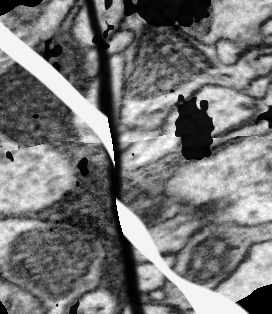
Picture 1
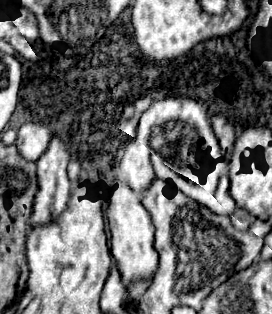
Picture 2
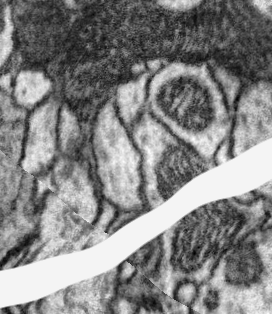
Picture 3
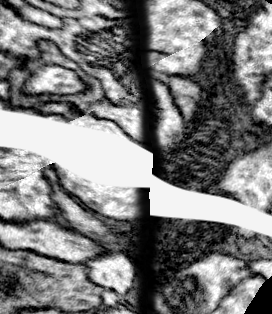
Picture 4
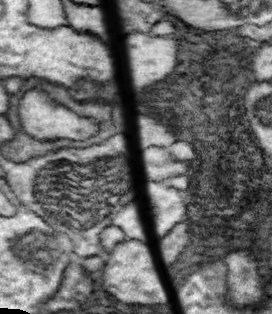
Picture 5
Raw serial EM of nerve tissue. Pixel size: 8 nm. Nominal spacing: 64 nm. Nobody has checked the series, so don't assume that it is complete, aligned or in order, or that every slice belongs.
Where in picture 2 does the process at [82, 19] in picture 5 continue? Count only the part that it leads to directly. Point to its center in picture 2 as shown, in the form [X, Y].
[55, 192]

